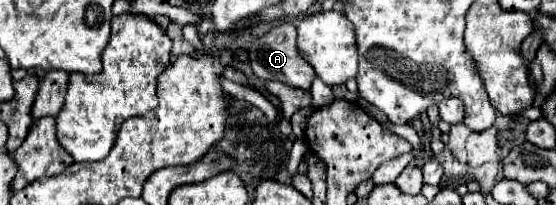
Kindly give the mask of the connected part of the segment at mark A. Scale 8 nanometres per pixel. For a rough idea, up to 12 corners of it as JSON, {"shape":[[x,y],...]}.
{"shape":[[280,24],[250,46],[262,80],[310,90],[314,68],[298,54],[296,28]]}

